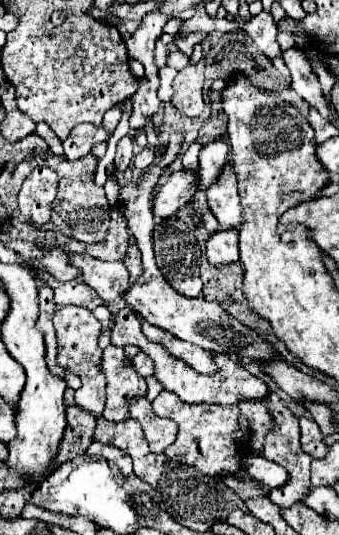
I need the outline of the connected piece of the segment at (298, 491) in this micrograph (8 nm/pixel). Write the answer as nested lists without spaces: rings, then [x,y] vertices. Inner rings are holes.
[[[270,392],[268,400],[270,400],[270,402],[268,402],[268,408],[270,408],[270,414],[272,414],[274,420],[276,420],[276,428],[266,436],[268,440],[264,442],[264,456],[266,456],[268,460],[278,462],[278,464],[284,466],[286,472],[288,472],[288,480],[286,480],[284,488],[274,488],[274,490],[270,490],[268,496],[270,496],[270,500],[272,500],[274,504],[278,504],[280,508],[288,508],[290,504],[296,504],[296,502],[300,502],[304,496],[308,496],[308,488],[312,488],[312,482],[310,482],[310,462],[312,462],[312,458],[310,458],[306,452],[302,452],[302,448],[300,448],[298,418],[284,406],[284,402],[278,398],[278,394]]]

